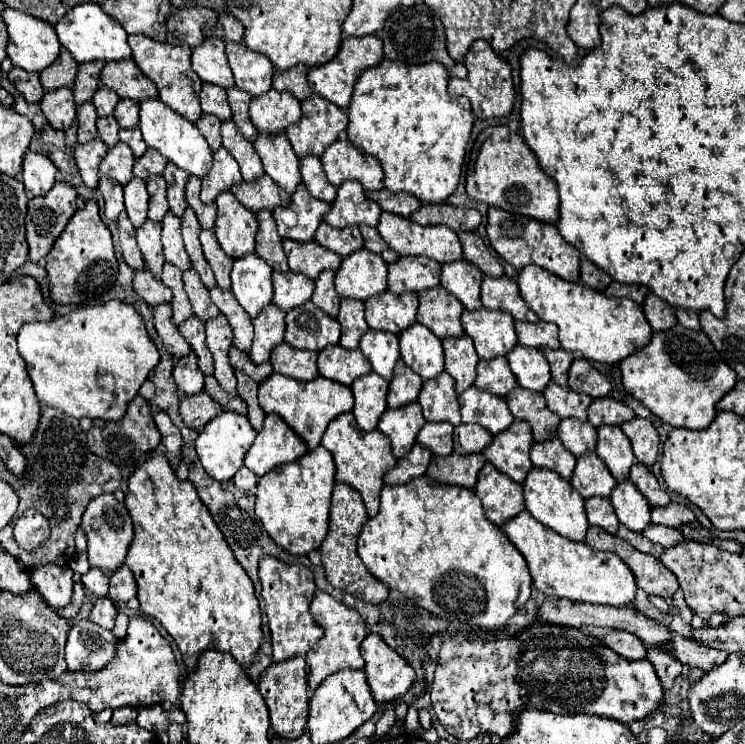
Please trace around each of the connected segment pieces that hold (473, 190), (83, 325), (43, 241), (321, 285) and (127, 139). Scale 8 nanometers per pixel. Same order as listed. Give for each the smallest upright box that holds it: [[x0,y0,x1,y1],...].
[[466,126,558,222],[18,300,160,422],[26,182,76,262],[312,270,340,318],[118,128,146,158]]

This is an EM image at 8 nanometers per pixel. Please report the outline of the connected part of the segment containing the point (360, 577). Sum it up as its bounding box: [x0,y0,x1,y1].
[320,484,388,604]

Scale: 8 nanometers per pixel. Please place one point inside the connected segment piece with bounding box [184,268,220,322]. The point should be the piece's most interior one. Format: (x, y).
(201, 304)

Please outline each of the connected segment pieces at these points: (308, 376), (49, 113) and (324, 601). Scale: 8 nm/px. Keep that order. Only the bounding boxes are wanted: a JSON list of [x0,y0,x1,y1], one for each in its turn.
[[270,342,318,380],[40,88,76,130],[306,592,366,690]]

